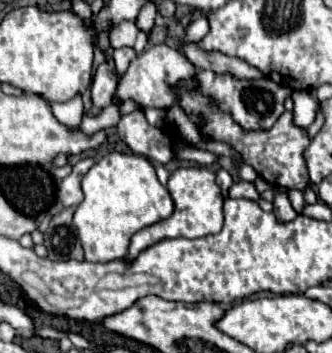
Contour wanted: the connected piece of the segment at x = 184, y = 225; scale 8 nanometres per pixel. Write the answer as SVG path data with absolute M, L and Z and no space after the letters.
M178 168L176 172L172 172L166 188L174 200L172 216L134 234L130 240L128 254L124 256L124 262L132 262L134 256L138 256L142 250L146 250L152 244L166 240L166 238L180 238L180 236L200 238L200 236L208 236L208 234L218 234L218 230L222 230L224 198L222 198L220 186L214 182L214 172L210 172L208 168Z

